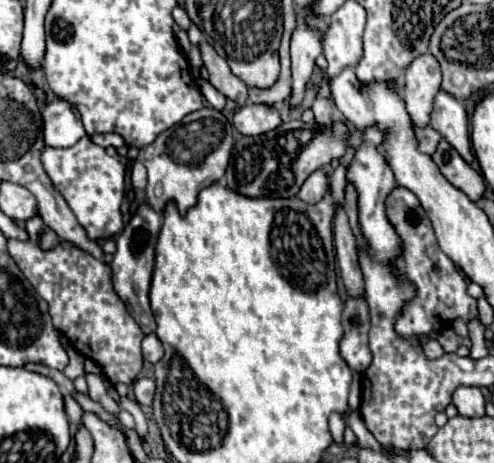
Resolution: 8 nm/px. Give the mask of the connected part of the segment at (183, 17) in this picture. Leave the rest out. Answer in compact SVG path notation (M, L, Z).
M177 6L172 12L174 22L182 29L188 30L191 26L191 20L189 19L184 8Z

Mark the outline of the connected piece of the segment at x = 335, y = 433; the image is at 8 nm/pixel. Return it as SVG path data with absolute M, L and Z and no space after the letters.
M333 413L329 417L329 431L335 445L343 445L343 431L347 427L347 413Z

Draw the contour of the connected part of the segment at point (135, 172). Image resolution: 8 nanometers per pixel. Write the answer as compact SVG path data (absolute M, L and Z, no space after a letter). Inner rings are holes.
M135 161L131 167L131 185L135 189L145 189L145 185L147 185L147 171L141 161Z

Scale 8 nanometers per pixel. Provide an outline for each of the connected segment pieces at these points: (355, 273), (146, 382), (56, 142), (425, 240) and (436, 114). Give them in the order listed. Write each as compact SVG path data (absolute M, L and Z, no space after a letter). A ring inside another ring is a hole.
M343 209L335 213L333 237L335 237L335 249L337 249L337 263L341 267L347 293L353 297L359 297L363 295L363 273L359 267L359 259L357 259L355 237L351 233L351 227Z
M141 377L141 379L135 381L133 391L135 391L135 399L137 399L139 405L151 405L153 395L155 395L155 381L147 379L147 377Z
M55 99L45 107L43 123L43 141L49 147L71 147L85 135L77 109L63 99Z
M405 187L393 189L393 193L387 197L387 217L391 225L397 229L399 237L403 239L403 257L399 259L399 263L395 263L397 273L405 275L405 279L409 279L417 287L415 299L405 305L401 317L397 319L395 325L397 333L401 337L411 337L421 333L441 331L449 327L453 319L463 319L463 321L475 319L477 299L467 295L467 283L463 273L439 249L431 221L423 211L419 199L415 199L415 193L411 193Z
M439 91L435 97L433 105L433 115L431 115L431 127L443 135L445 141L469 163L473 165L475 157L471 153L471 143L469 143L469 121L467 121L467 111L465 103L457 101L445 91Z

